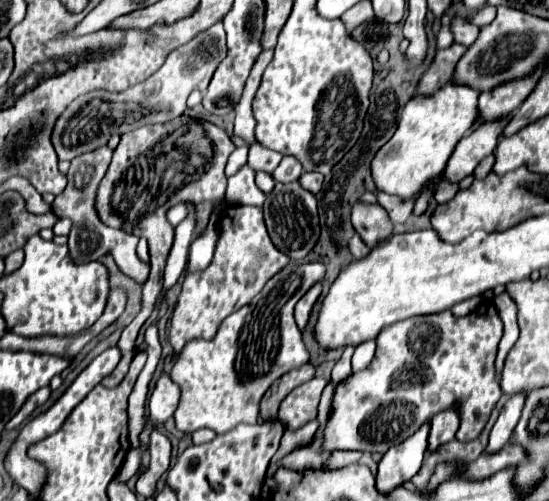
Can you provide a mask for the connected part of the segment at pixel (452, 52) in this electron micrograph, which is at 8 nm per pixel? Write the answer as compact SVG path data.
M454 43L450 49L438 51L434 61L428 65L424 75L420 77L416 91L414 91L414 97L430 95L430 93L436 93L436 89L442 89L450 81L452 69L464 51L466 51L466 47L458 45L458 43Z

